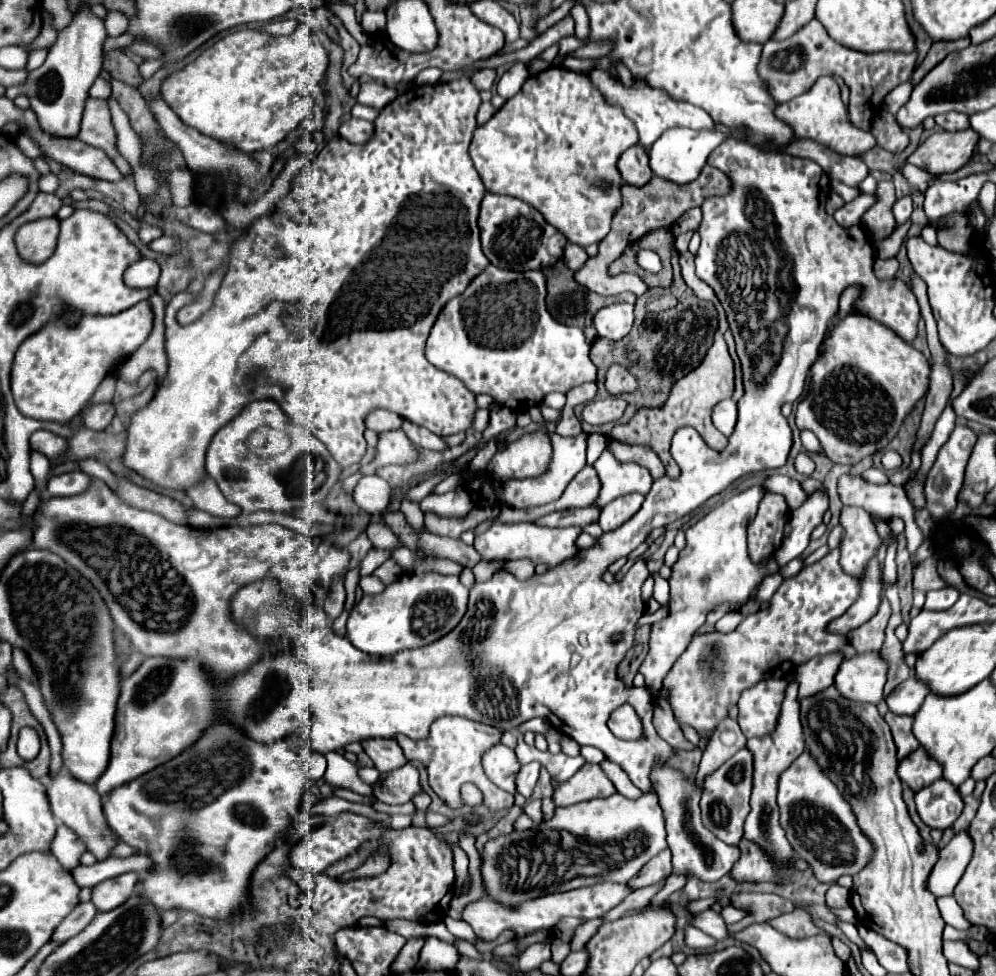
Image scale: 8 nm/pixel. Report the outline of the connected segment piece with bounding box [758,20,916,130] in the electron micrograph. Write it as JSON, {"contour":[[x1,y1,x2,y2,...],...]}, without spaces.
{"contour":[[818,20,808,22,800,28,794,36,774,42,768,40,762,48,762,58,758,62,758,76,766,82,768,94,776,102,786,102,796,94,808,90,816,78,838,74,850,88,850,120,856,128,870,130,870,122,876,110,882,104,882,98,896,88,898,84,910,80,916,62,916,52,902,54,902,52,880,52,880,54,864,54,840,46,838,42,830,40,824,26]]}

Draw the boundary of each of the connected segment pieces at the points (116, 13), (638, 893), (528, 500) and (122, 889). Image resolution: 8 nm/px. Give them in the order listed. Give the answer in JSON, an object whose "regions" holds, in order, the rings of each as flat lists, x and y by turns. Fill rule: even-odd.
{"regions":[[[110,10,104,18,106,22,106,30,108,30,108,36,120,36,124,34,124,28,126,28,126,22,128,22,128,16,120,10]],[[666,878,660,880,658,884,652,884,652,886,646,886,646,888,638,888,638,890,634,890,634,892,628,894,628,896,626,896,616,908,612,908,612,910,606,914,606,920,618,920,618,918,622,918,622,914,624,914,626,910,646,906,646,904,650,902,650,898,652,898,658,890,662,890,664,884,666,884]],[[548,432,550,444,552,444,552,458,548,464,548,470,536,478,522,478,522,480,506,480,494,486,494,476,488,472,478,472,476,476,466,480,466,492,474,500,476,506,510,506,510,508,532,508,532,506,542,506,548,502,554,502,562,496,564,488,568,482,586,466,586,434,582,432,580,436,574,438,564,438,556,432],[478,494,478,502,476,502]],[[126,872,116,878,104,880,92,888,92,904,96,906,98,912,114,910,116,906,124,904,132,896,136,884,138,884,136,872]]]}

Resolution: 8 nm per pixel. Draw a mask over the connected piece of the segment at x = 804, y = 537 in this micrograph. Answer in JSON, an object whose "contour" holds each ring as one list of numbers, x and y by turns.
{"contour":[[816,490,808,494,804,504,790,514,790,522,786,524,786,538,782,540,782,546,776,550,778,566,786,566,790,560,798,558,810,540,810,532,822,524,822,516,828,510,828,492]]}

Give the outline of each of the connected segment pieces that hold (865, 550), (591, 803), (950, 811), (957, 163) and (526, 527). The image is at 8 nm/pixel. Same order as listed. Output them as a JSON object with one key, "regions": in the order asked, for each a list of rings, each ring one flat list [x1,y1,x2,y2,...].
{"regions":[[[844,506,840,514,844,536,840,540,840,566,850,576,860,576,866,562,876,554,880,536,872,518,854,506]],[[612,794,608,798,594,798,566,808,556,808,554,816,546,824,540,824,536,828,514,830,508,836,488,838,482,850,480,872,482,872,486,898,502,902,508,908,510,906,514,908,526,900,532,900,550,892,566,892,572,888,592,886,598,882,626,884,630,882,630,878,634,878,640,872,640,868,650,858,654,858,664,848,666,848,666,830,664,830,664,816,658,804,658,796,642,794,638,800,628,800,622,794]],[[936,780,916,792,916,810,926,826,946,830,960,816,962,798,950,782]],[[972,128,964,132,932,134,908,156,906,162,930,174,956,172,970,160,978,138,980,136]],[[494,522,490,530,484,534,476,536,474,548,482,554,484,560,516,560,516,558,528,558,534,564,546,564,548,568,554,568,578,554,576,540,582,534,582,528,570,526,570,528,548,528,548,526,538,526,534,522,520,522,520,524,500,524]]]}

